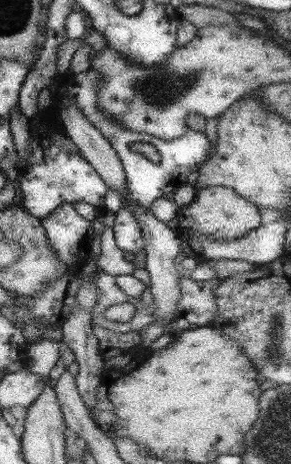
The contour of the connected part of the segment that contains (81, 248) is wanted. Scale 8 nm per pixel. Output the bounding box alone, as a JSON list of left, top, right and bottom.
[41,204,95,271]

